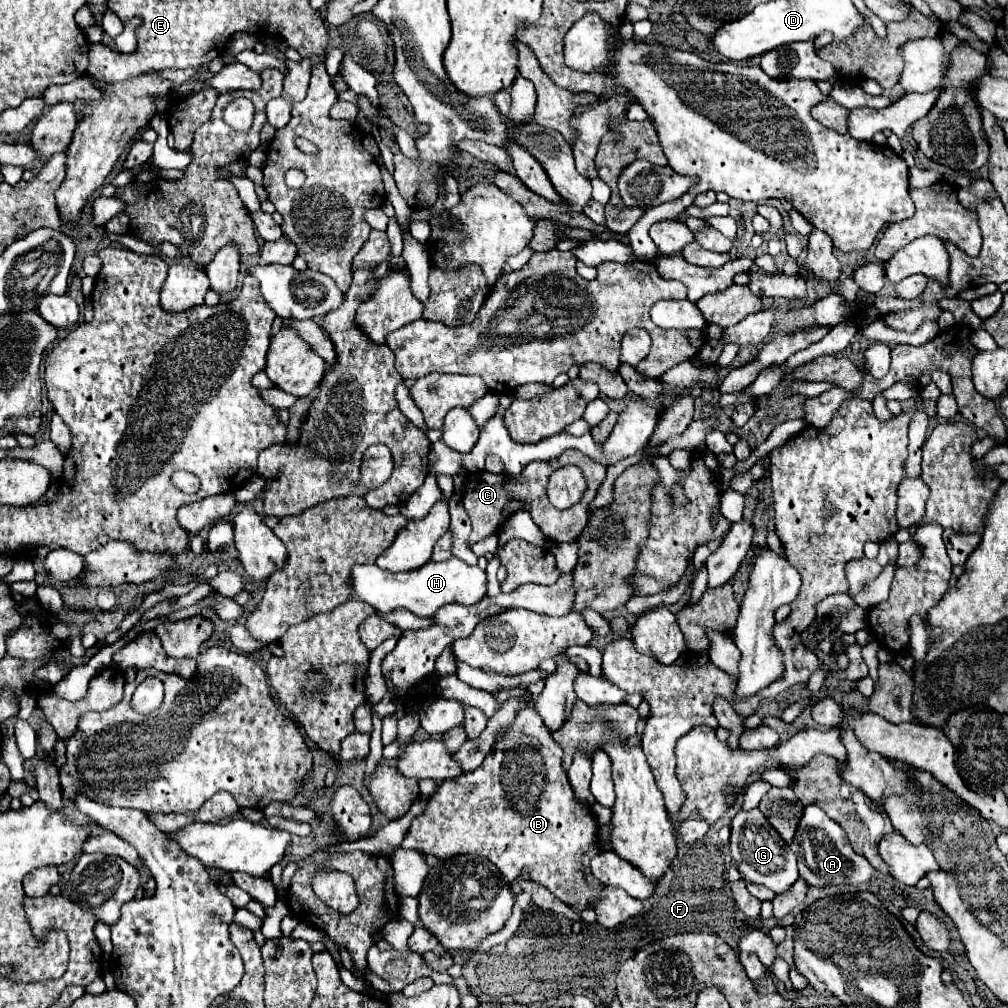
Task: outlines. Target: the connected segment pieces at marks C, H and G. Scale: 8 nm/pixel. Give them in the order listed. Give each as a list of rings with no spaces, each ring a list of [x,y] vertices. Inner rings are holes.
[[[567,449],[565,453],[561,453],[555,459],[547,459],[547,461],[531,461],[519,477],[509,477],[509,475],[493,475],[489,471],[477,471],[471,473],[465,481],[467,489],[463,495],[463,505],[465,511],[473,523],[473,531],[469,535],[469,543],[477,543],[481,539],[485,539],[487,535],[493,535],[499,531],[499,527],[515,513],[515,511],[527,511],[533,517],[533,523],[541,529],[541,533],[545,537],[549,537],[555,543],[573,543],[577,541],[579,533],[583,531],[583,527],[587,525],[587,505],[593,501],[599,485],[605,479],[605,467],[595,463],[595,461],[583,461],[583,453],[579,453],[577,449]],[[565,465],[577,465],[581,469],[581,473],[585,475],[587,481],[587,489],[583,499],[573,505],[571,509],[559,511],[555,509],[549,499],[545,497],[545,487],[547,487],[547,479],[549,475]]]
[[[451,557],[447,561],[429,561],[419,569],[391,573],[383,571],[377,565],[355,565],[351,573],[351,599],[365,601],[377,611],[393,611],[393,609],[407,609],[419,617],[433,617],[435,611],[447,603],[459,605],[475,605],[479,599],[487,595],[487,573],[477,565],[471,567],[465,561]]]
[[[759,809],[753,811],[739,811],[731,821],[731,839],[729,839],[731,857],[739,869],[739,873],[751,881],[765,885],[773,893],[785,893],[799,877],[797,873],[797,855],[791,847],[781,839],[781,835],[765,821]]]

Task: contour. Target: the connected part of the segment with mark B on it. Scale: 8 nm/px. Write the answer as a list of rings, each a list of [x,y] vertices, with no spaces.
[[[501,689],[493,697],[497,709],[509,699],[521,701],[513,723],[495,737],[481,767],[461,775],[461,779],[443,781],[427,809],[413,819],[401,847],[435,859],[459,853],[479,855],[497,865],[507,881],[513,881],[527,867],[535,883],[545,885],[569,907],[593,907],[603,891],[603,885],[589,871],[589,861],[599,853],[595,847],[597,821],[589,809],[575,803],[561,767],[563,751],[539,719],[527,689]]]

